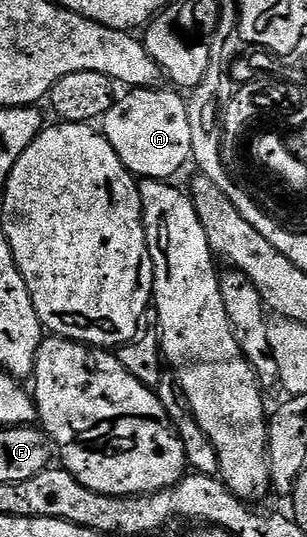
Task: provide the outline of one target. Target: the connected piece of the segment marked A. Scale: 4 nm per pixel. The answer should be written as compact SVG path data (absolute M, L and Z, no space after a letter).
M129 90L124 93L128 95L121 99L119 96L113 102L102 120L102 134L110 141L114 153L118 153L122 165L140 179L171 180L171 175L189 166L192 157L190 113L185 96L168 90Z

